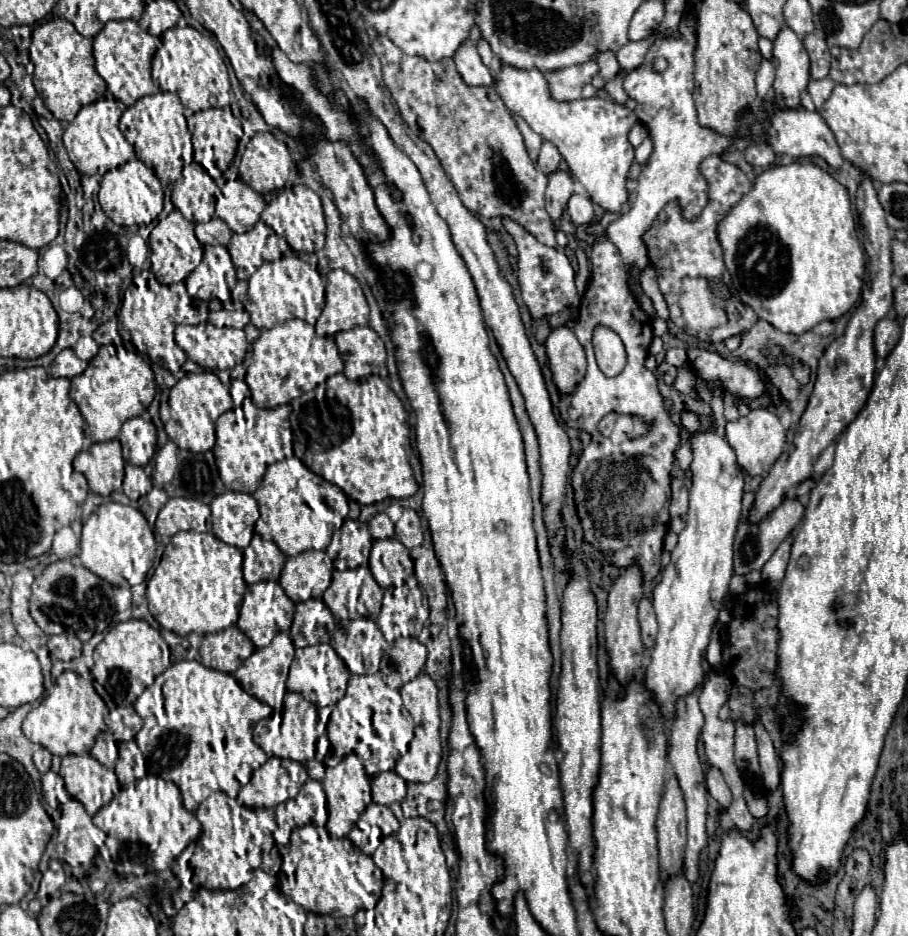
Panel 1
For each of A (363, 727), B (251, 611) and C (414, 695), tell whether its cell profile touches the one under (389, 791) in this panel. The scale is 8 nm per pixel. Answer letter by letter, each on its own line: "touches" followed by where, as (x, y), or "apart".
A: touches (382, 771)
B: apart
C: touches (402, 777)

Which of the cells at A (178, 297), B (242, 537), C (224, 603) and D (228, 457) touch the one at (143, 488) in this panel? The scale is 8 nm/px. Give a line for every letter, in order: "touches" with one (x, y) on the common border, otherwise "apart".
A: apart
B: apart
C: apart
D: apart

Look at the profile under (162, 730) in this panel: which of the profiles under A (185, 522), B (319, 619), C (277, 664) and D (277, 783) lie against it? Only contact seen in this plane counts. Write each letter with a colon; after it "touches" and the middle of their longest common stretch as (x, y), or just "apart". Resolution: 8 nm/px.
A: apart
B: apart
C: touches (241, 685)
D: touches (252, 774)

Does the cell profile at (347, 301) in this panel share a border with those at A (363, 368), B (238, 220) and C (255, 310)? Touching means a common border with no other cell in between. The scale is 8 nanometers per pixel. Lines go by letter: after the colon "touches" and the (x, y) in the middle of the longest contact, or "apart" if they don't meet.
A: touches (350, 328)
B: apart
C: touches (324, 301)

